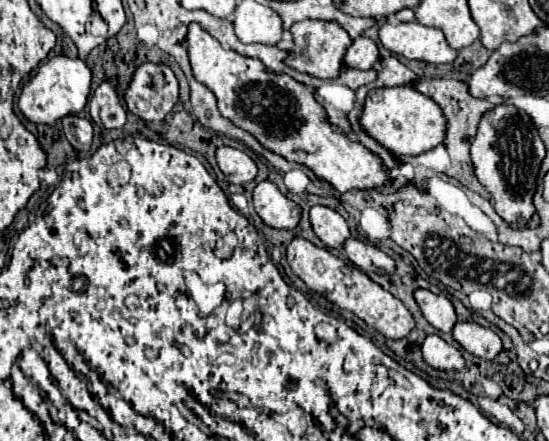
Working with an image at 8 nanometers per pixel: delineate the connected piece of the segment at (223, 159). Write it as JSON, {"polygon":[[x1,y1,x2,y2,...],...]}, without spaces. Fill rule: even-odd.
{"polygon":[[218,147,216,161,230,183,248,183,258,175,258,167,250,155,232,147]]}

